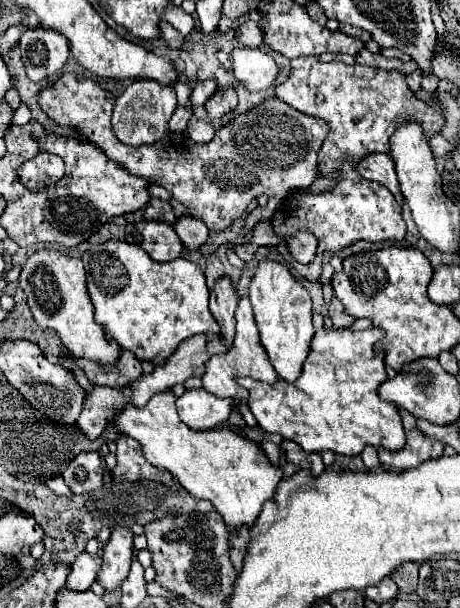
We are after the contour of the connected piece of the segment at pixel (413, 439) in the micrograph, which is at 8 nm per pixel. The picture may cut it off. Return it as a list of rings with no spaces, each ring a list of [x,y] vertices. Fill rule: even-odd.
[[[398,408],[398,414],[402,418],[402,426],[406,432],[406,444],[402,450],[386,450],[386,448],[378,448],[378,458],[382,464],[398,468],[398,470],[408,470],[408,468],[416,468],[422,462],[430,460],[430,458],[440,458],[444,444],[436,442],[436,440],[428,440],[426,436],[420,436],[418,428],[416,428],[416,418],[408,412],[404,412],[402,408]]]

